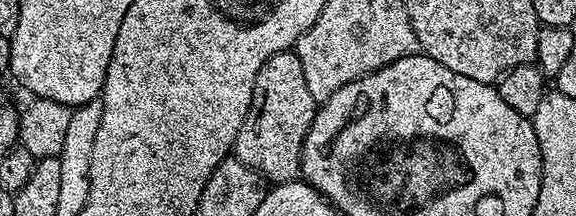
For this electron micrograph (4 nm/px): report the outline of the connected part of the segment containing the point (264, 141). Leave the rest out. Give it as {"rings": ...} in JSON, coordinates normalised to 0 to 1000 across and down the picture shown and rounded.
{"rings":[[[509,227],[488,231],[479,259],[465,259],[444,333],[444,370],[438,407],[438,481],[431,500],[431,537],[424,537],[424,574],[417,574],[417,611],[410,611],[405,727],[415,731],[431,778],[453,806],[464,847],[507,843],[519,819],[524,778],[524,671],[535,630],[535,593],[545,551],[549,477],[542,426],[535,426],[535,389],[528,389],[528,324],[521,315],[521,278]]]}

